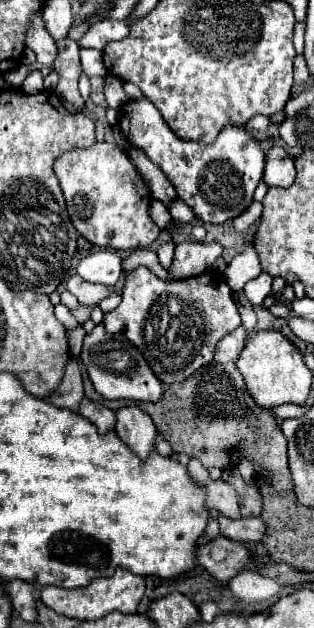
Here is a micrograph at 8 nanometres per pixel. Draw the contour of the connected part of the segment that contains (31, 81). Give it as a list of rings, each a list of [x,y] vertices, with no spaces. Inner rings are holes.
[[[32,70],[26,78],[24,78],[24,82],[22,82],[22,90],[26,92],[26,94],[36,94],[36,92],[40,92],[42,90],[42,74],[38,72],[38,70]]]

